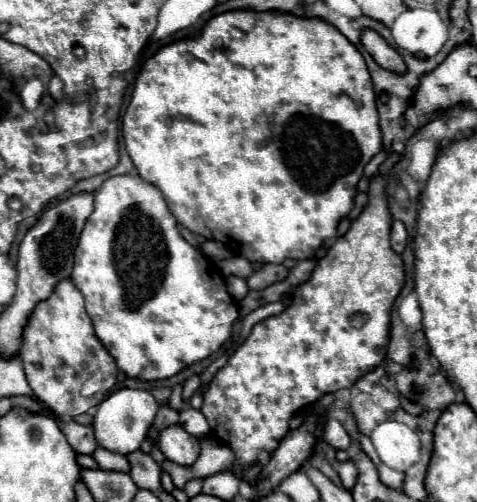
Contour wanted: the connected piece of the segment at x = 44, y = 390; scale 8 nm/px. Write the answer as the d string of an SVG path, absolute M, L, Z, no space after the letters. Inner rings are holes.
M67 278L67 280L61 280L57 286L55 286L55 292L47 298L47 300L41 300L37 306L35 306L35 312L31 314L31 320L27 320L27 328L23 328L23 344L19 348L19 356L23 360L23 366L25 366L25 376L27 376L27 382L29 386L33 388L33 394L37 400L45 402L55 414L59 416L77 416L77 414L83 414L87 412L89 408L93 408L95 404L99 404L99 400L107 394L109 388L115 386L117 382L117 374L119 374L119 368L113 360L113 356L103 348L101 340L95 336L95 330L93 330L93 324L91 324L91 318L87 316L85 312L85 302L83 302L83 294L75 288L75 284ZM95 370L101 370L103 376L105 376L105 384L103 384L103 390L101 394L93 396L93 398L83 398L81 396L81 386L83 382L95 372Z

